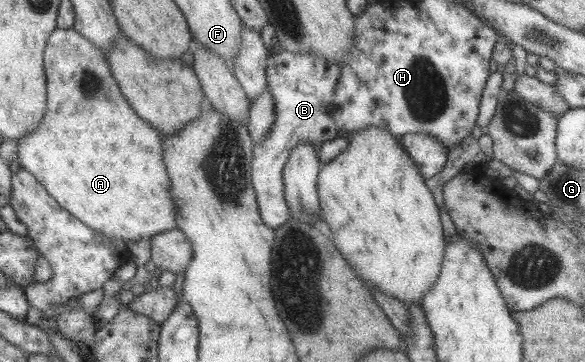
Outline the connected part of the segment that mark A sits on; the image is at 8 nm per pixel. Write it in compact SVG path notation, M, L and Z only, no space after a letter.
M57 27L48 38L43 51L43 70L45 72L45 102L46 109L43 118L26 137L20 137L17 141L17 167L27 170L43 187L44 190L62 207L67 210L74 218L83 222L94 232L104 234L108 238L119 238L124 241L138 242L142 238L152 238L154 235L166 230L176 228L176 210L172 206L172 198L168 194L170 189L170 178L166 172L166 166L162 158L161 135L134 113L134 110L124 99L120 92L116 80L108 68L105 54L96 46L93 46L84 36L76 33L73 28L62 29Z

